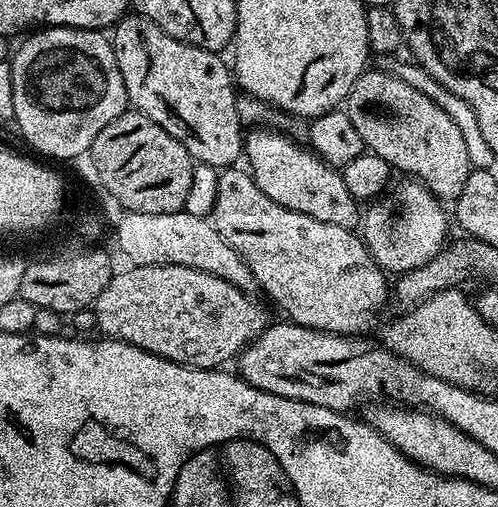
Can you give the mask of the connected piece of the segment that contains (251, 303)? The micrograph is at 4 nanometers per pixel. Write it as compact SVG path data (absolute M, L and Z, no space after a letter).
M132 265L113 272L110 283L98 295L94 312L96 325L105 338L125 341L142 351L150 351L162 359L170 359L191 369L219 369L227 361L239 358L246 346L269 324L270 318L255 300L226 279L181 265Z

